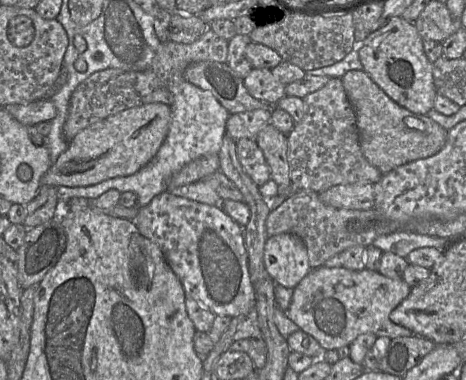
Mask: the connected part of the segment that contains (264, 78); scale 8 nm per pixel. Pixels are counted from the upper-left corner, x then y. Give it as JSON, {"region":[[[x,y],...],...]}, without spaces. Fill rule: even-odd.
{"region":[[[252,68],[243,84],[253,98],[269,104],[277,104],[285,96],[286,85],[270,69]]]}

